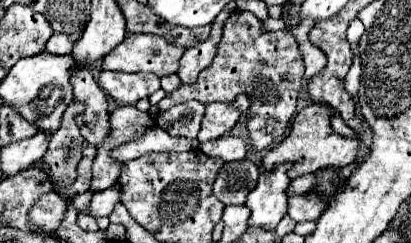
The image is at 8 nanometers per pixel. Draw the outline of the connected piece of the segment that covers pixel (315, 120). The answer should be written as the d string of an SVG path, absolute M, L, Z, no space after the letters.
M317 103L301 109L293 119L289 137L265 155L263 169L275 169L277 165L293 161L291 175L295 179L295 177L301 177L307 173L315 173L319 169L327 169L327 167L339 169L339 167L355 163L359 141L355 141L355 137L343 137L343 135L335 133L331 127L331 113L333 111L327 105L317 105Z

